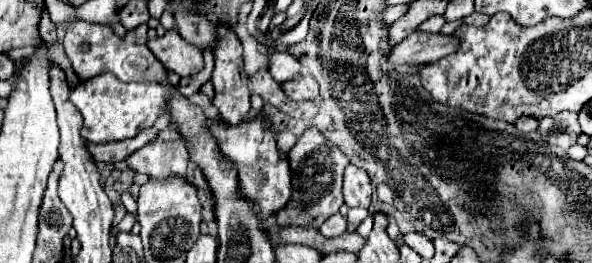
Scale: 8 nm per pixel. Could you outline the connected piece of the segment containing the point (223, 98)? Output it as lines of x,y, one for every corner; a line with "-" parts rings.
228,32
224,38
216,40
214,60
216,60
216,68
212,74
212,84
214,84
212,104
218,108
220,118
226,124
240,124
250,112
250,90
248,90
248,76
244,72
244,62
242,62
242,44
234,32

